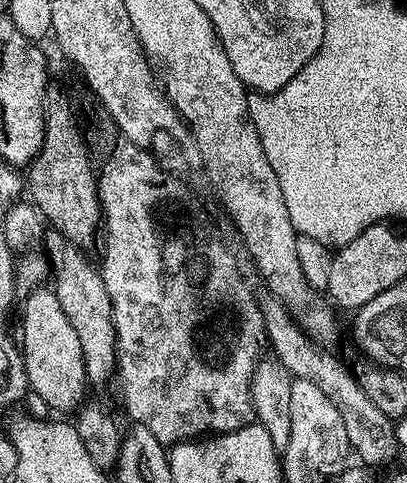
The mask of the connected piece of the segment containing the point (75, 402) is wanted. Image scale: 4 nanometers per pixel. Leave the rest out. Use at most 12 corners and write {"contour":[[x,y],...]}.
{"contour":[[52,287],[24,299],[29,392],[53,412],[87,400],[83,346]]}

